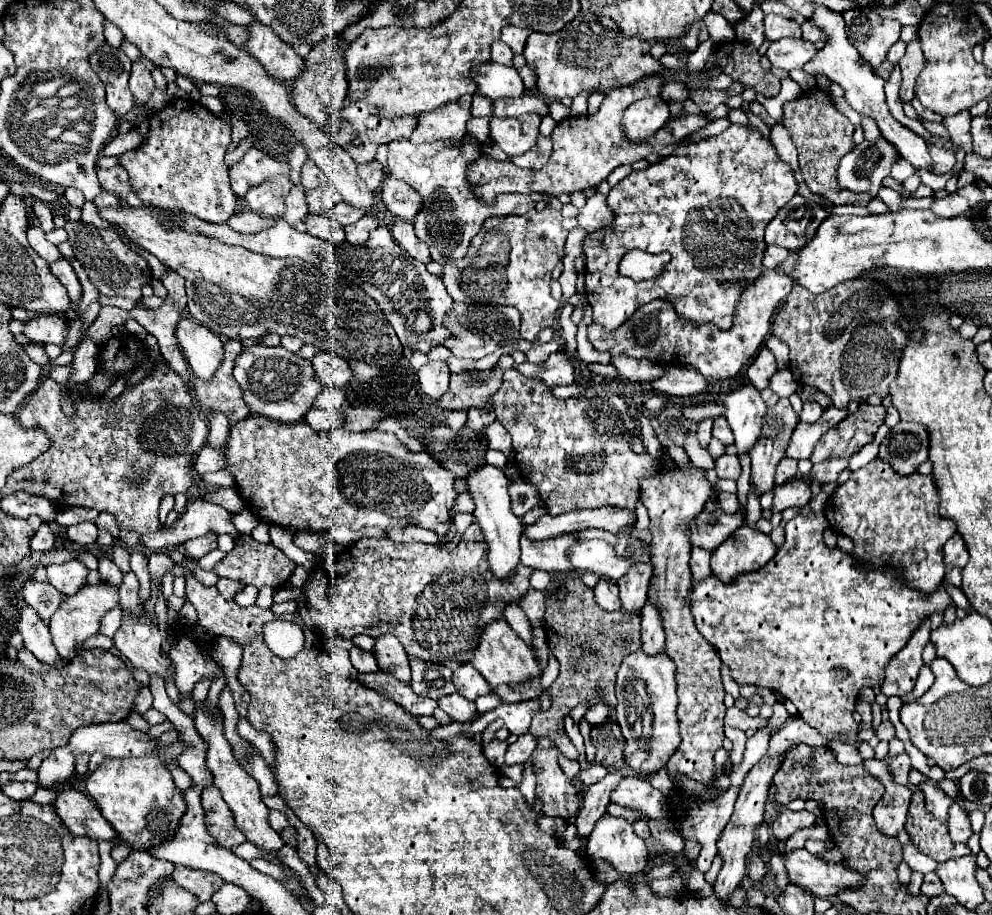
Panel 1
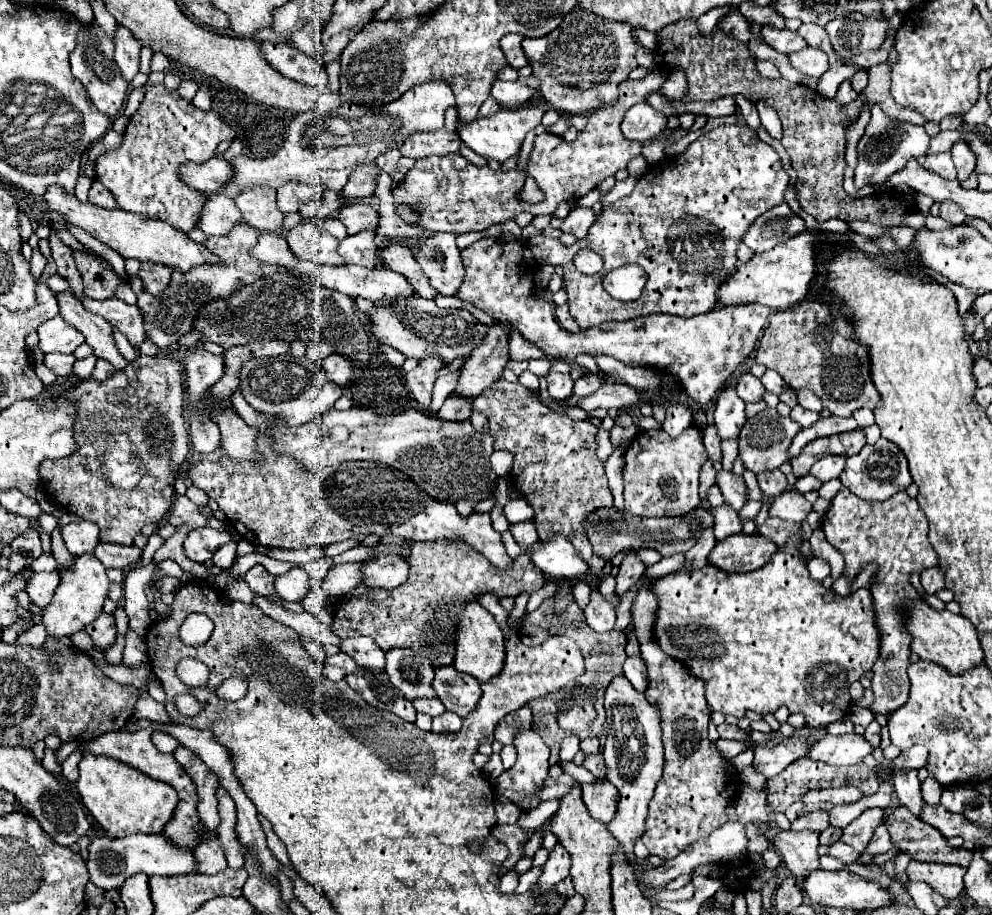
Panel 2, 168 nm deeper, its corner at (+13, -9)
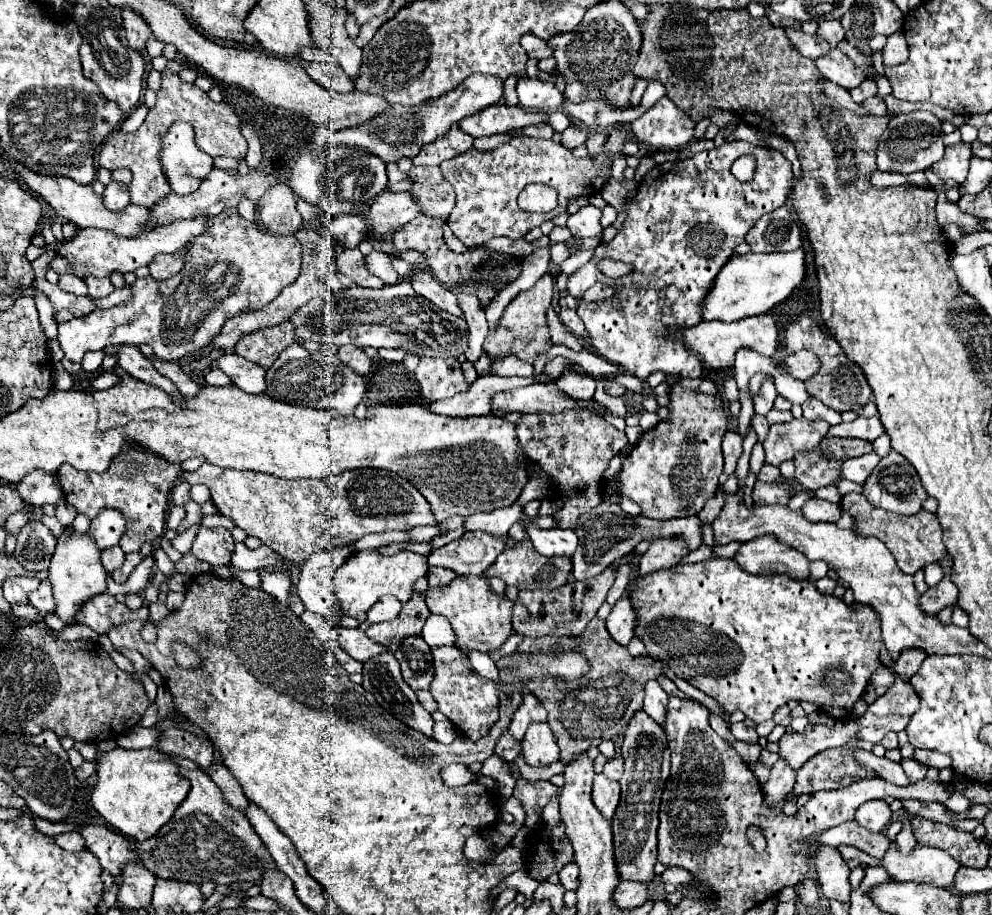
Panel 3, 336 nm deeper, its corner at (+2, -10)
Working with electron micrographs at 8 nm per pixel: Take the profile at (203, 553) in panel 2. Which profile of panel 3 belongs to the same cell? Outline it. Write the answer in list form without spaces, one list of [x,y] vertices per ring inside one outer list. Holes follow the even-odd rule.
[[[199,527],[191,553],[197,559],[207,561],[211,567],[227,565],[231,561],[231,553],[233,553],[231,533],[223,527],[217,527],[217,529]]]

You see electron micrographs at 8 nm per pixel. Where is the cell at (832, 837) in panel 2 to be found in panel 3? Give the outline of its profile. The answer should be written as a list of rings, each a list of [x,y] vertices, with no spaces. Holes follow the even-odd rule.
[[[893,841],[889,851],[885,853],[885,857],[881,860],[871,857],[850,845],[839,845],[838,850],[845,860],[858,859],[866,865],[885,867],[891,873],[893,881],[899,881],[899,883],[915,881],[915,883],[927,883],[927,885],[935,885],[935,887],[943,887],[943,889],[949,887],[951,889],[953,887],[953,875],[961,867],[951,855],[945,855],[945,851],[941,851],[937,847],[929,847],[929,845],[915,845],[911,855],[901,855],[899,849],[897,849],[897,843]]]

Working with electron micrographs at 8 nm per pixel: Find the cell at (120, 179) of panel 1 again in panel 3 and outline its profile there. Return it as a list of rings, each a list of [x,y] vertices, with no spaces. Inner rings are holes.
[[[111,181],[111,183],[105,187],[103,203],[105,203],[105,207],[109,207],[111,211],[121,211],[121,209],[125,209],[125,207],[131,203],[131,201],[129,201],[129,189],[127,189],[127,185]]]

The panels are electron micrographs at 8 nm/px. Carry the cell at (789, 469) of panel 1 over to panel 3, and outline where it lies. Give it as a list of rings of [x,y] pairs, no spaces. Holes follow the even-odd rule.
[[[765,463],[765,465],[761,467],[757,479],[761,479],[763,483],[775,483],[775,481],[781,481],[781,473],[779,473],[779,469],[777,469],[775,465]]]

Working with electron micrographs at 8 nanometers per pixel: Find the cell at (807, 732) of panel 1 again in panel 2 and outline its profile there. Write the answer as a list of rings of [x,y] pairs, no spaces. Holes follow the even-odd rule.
[[[828,734],[820,742],[812,744],[808,748],[806,758],[816,760],[816,762],[826,762],[832,766],[852,766],[858,764],[864,756],[872,752],[872,746],[858,734],[842,734],[842,736],[832,736]]]

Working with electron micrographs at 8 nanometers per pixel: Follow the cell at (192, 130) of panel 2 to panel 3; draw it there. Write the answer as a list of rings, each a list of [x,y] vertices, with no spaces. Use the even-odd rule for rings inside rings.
[[[167,67],[161,71],[163,83],[157,93],[157,103],[153,109],[149,109],[149,115],[145,123],[135,133],[121,133],[113,131],[113,135],[107,137],[103,143],[103,149],[99,153],[99,165],[107,171],[113,171],[117,167],[129,167],[133,171],[133,181],[129,185],[131,191],[131,203],[153,207],[153,203],[161,201],[165,195],[169,195],[169,185],[165,183],[165,175],[161,171],[161,165],[157,163],[157,149],[161,135],[167,131],[167,127],[173,125],[173,121],[187,121],[195,127],[195,141],[197,147],[211,157],[227,155],[245,159],[247,153],[247,141],[239,131],[239,119],[233,113],[233,109],[227,103],[213,103],[205,91],[201,91],[195,83],[185,83],[177,73],[169,71]]]

